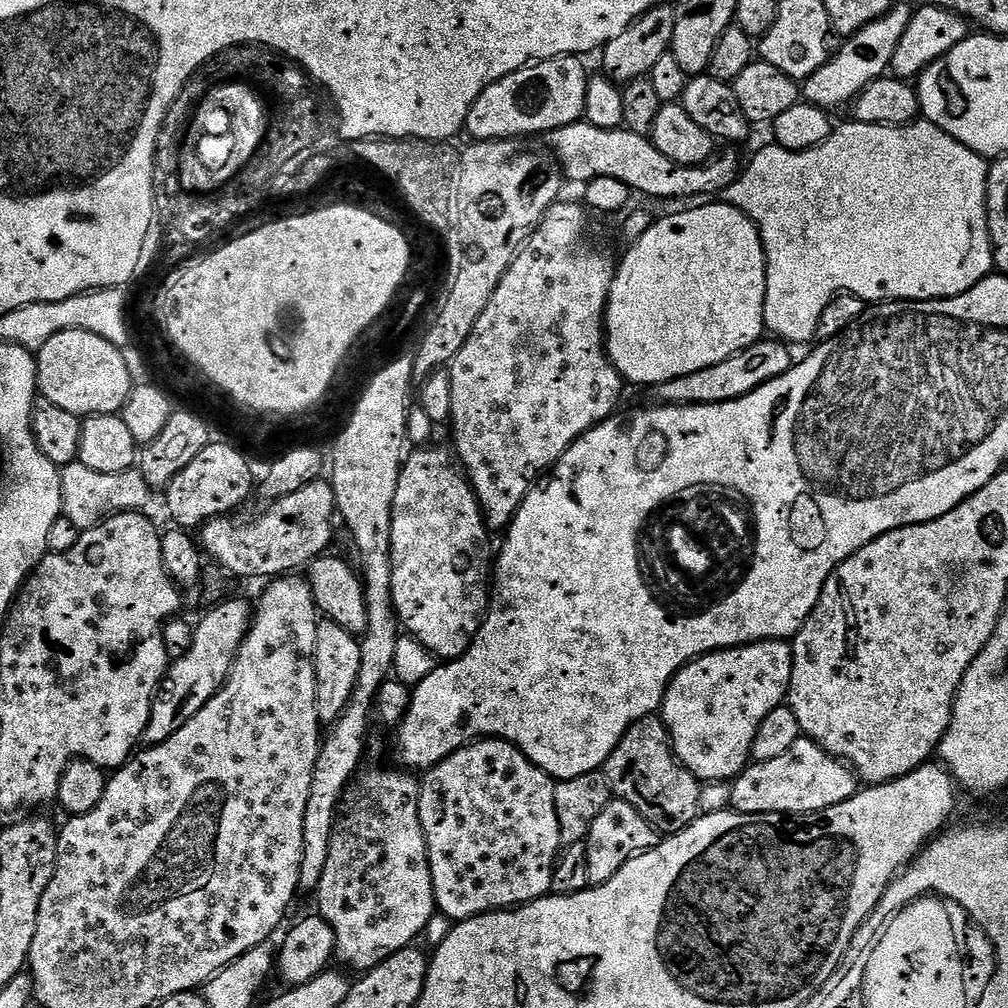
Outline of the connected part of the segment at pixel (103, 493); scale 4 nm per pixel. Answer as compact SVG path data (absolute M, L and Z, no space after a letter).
M79 462L66 464L60 468L60 489L64 503L62 515L70 518L70 522L74 522L74 526L81 530L93 528L101 520L107 520L109 516L115 516L118 512L147 509L150 495L146 478L142 478L139 470L104 474Z

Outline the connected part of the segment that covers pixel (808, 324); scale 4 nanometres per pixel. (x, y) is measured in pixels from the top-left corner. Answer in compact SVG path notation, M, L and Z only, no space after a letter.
M849 122L835 129L832 135L822 141L820 145L814 145L810 149L804 149L801 152L791 152L788 149L780 148L775 142L769 143L769 148L764 148L752 161L747 161L746 167L741 171L740 177L734 181L729 188L722 194L723 199L734 205L738 210L742 210L760 229L760 241L764 244L764 257L768 263L766 270L766 294L764 295L764 327L769 333L775 334L781 341L787 342L789 345L804 344L808 339L816 336L816 331L820 325L822 314L826 310L826 306L831 302L837 294L847 293L849 297L857 296L860 300L868 300L864 302L887 302L890 300L945 300L951 296L958 294L966 294L966 290L970 290L974 286L978 286L978 282L982 282L986 277L993 275L994 261L992 258L992 239L988 233L988 170L989 161L985 157L979 156L974 150L970 150L962 142L958 142L950 134L946 134L936 124L927 122L913 122L910 124L858 124Z

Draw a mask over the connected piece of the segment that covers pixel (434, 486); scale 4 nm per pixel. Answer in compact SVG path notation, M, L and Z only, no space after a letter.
M420 446L415 449L416 452L407 457L404 463L400 466L400 477L398 478L398 490L394 490L394 506L392 507L392 607L396 609L396 617L400 619L403 631L409 636L413 636L418 642L422 642L422 646L426 646L426 650L430 650L432 655L439 658L441 661L447 662L456 660L464 651L474 642L474 638L479 634L480 628L484 625L484 618L488 614L488 605L490 603L490 577L494 572L494 548L488 545L488 535L490 529L484 522L484 514L480 510L480 504L476 500L476 492L472 489L471 484L468 482L467 476L463 471L454 463L454 456L451 451L448 452L444 448L436 448L437 446Z

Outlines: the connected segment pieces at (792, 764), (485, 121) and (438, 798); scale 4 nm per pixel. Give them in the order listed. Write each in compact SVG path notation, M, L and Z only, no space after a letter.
M801 738L786 750L786 754L778 754L778 758L749 763L730 785L731 807L735 811L746 814L780 812L784 816L792 816L821 812L846 802L858 791L858 777L844 761L837 760L813 740Z
M555 56L549 60L537 60L525 68L506 74L498 82L486 86L482 94L470 106L466 132L478 140L514 140L536 138L541 134L557 132L577 123L584 115L586 90L590 72L584 69L585 61L578 56Z
M495 738L473 740L423 773L418 818L426 834L434 898L441 917L449 916L452 922L469 920L488 912L518 908L553 891L552 873L562 852L554 810L556 786L557 781L534 766L512 741Z

